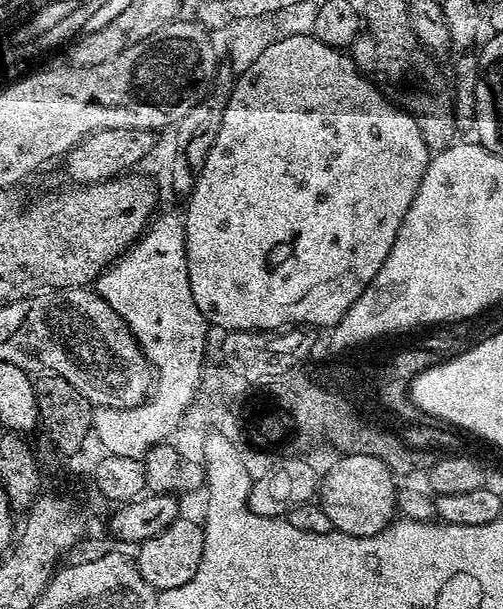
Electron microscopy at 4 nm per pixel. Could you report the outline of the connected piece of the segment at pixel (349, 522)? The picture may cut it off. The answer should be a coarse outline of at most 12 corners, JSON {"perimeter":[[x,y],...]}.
{"perimeter":[[342,455],[317,504],[340,534],[390,526],[397,478],[374,456]]}

